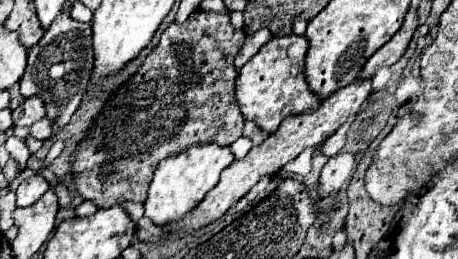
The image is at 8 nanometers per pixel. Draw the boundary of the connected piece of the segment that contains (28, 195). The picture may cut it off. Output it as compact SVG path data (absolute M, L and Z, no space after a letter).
M32 175L30 179L22 181L16 189L16 207L30 207L32 203L36 203L46 191L50 189L48 181L42 175Z

